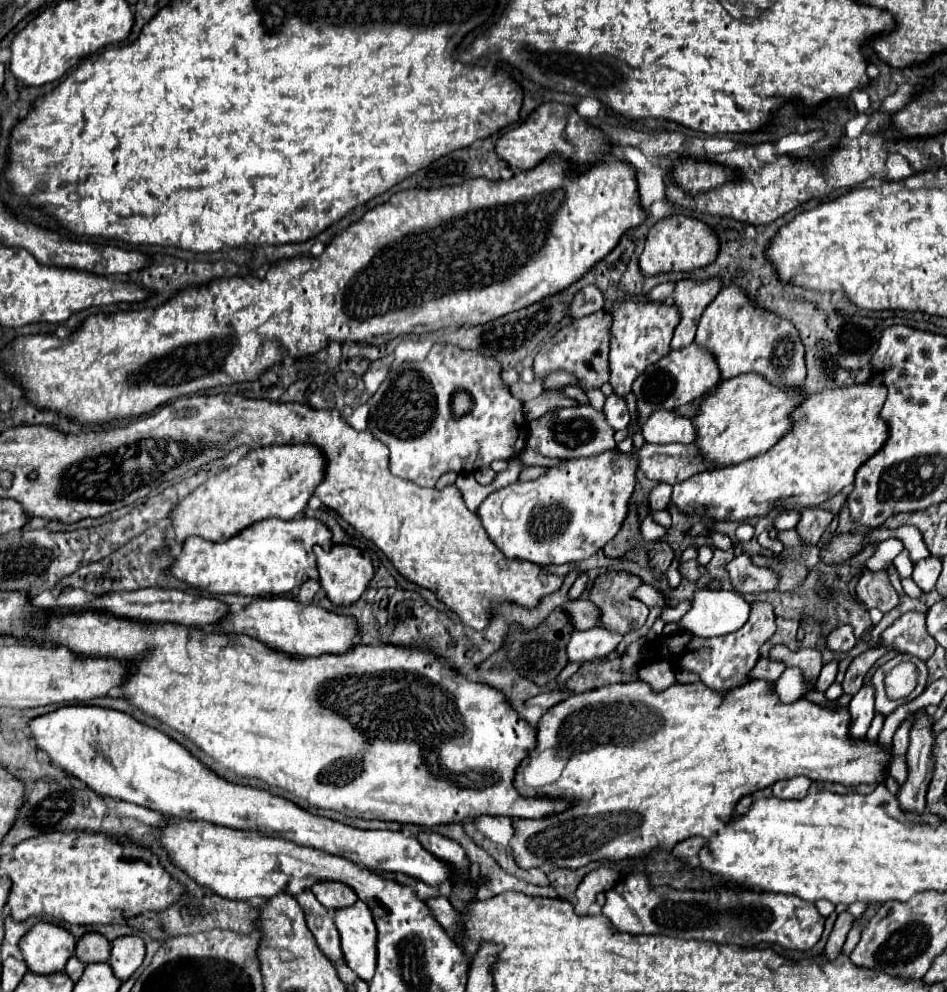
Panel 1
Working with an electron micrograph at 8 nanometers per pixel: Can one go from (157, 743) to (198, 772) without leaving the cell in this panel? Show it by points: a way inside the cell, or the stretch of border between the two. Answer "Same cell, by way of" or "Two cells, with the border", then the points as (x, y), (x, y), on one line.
Same cell, by way of (176, 760)

